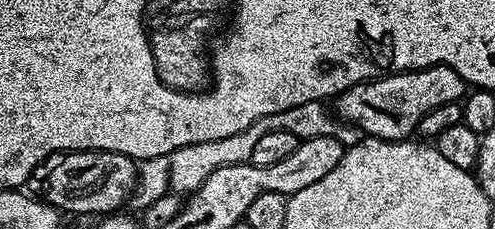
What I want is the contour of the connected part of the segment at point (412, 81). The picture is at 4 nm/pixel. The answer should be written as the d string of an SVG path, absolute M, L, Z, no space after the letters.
M440 66L421 67L414 71L384 75L369 83L353 85L334 100L333 111L339 119L348 119L353 126L360 127L364 136L403 141L418 132L421 117L425 117L429 109L460 102L468 91L468 84L453 69Z

